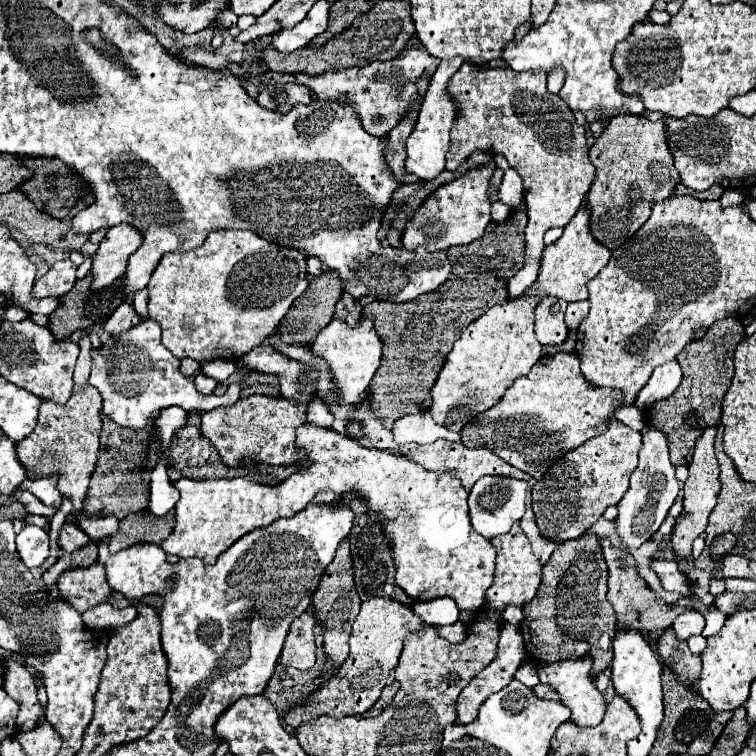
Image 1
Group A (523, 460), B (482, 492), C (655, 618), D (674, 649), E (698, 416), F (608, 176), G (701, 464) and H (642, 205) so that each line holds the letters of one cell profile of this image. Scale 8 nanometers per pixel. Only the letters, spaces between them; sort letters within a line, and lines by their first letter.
A
B
C
D
E
F H
G

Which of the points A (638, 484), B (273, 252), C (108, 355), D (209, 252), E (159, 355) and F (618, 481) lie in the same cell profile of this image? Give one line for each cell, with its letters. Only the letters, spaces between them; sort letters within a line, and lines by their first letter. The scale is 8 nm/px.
A
B D
C E
F

